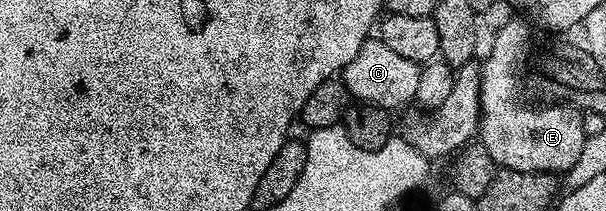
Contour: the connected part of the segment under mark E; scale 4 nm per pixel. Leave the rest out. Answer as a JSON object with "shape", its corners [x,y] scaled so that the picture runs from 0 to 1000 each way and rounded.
{"shape":[[[840,95],[814,171],[814,213],[807,227],[807,270],[794,327],[794,597],[790,678],[810,730],[822,801],[842,796],[858,815],[909,815],[931,825],[942,806],[949,768],[955,768],[967,664],[962,635],[962,545],[950,507],[927,502],[924,488],[871,512],[860,479],[860,398],[853,355],[866,322],[866,280],[873,246],[866,223],[873,209],[873,133],[860,95]]]}

